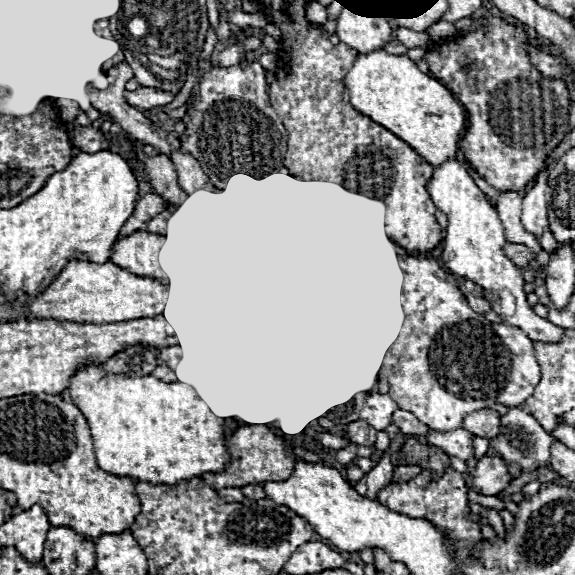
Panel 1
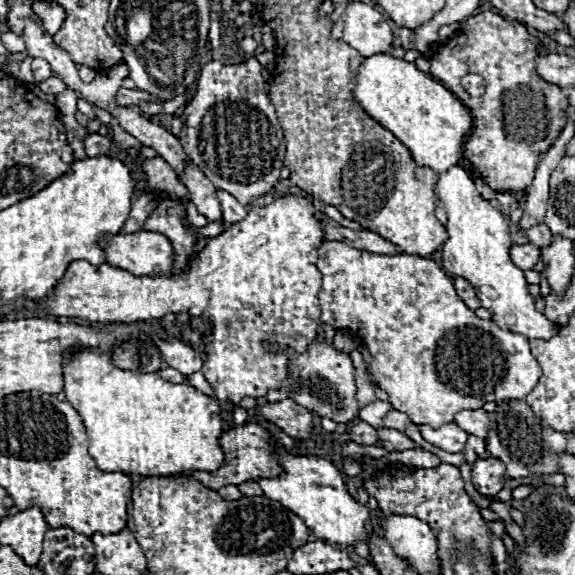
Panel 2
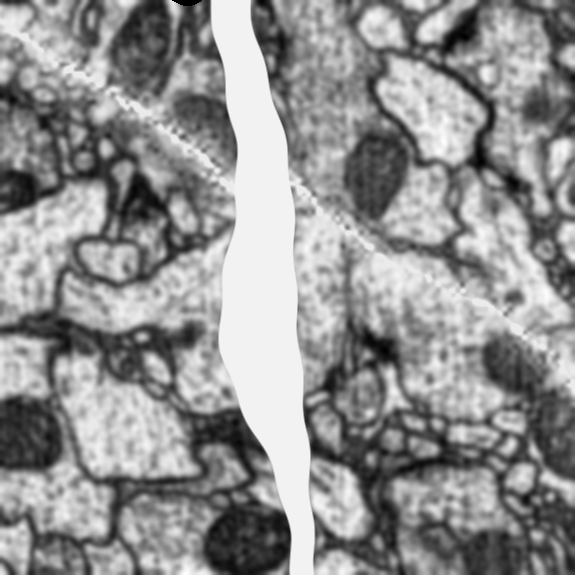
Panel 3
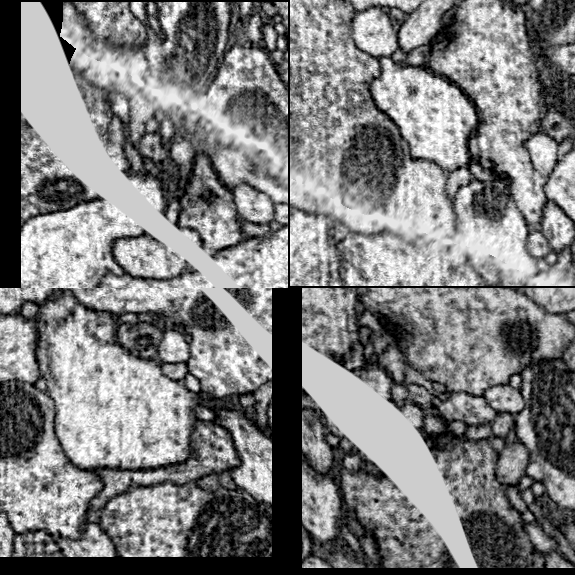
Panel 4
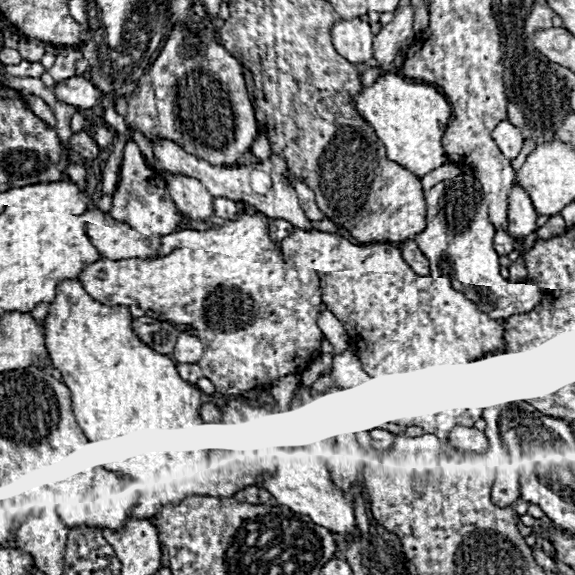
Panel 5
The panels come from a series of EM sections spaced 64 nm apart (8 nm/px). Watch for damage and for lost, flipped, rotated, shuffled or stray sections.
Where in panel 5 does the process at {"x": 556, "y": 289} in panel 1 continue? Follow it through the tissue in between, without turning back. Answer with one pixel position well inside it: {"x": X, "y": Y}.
{"x": 522, "y": 218}

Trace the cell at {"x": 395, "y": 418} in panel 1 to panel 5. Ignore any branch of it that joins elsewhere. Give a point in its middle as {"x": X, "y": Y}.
{"x": 380, "y": 439}

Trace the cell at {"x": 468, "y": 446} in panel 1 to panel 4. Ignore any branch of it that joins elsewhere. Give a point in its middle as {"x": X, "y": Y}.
{"x": 457, "y": 408}

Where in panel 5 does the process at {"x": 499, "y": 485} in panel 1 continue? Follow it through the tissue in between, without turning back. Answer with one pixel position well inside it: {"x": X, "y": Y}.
{"x": 506, "y": 490}

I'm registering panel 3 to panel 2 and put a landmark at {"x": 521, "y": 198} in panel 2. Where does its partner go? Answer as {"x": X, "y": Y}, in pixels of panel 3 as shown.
{"x": 534, "y": 188}

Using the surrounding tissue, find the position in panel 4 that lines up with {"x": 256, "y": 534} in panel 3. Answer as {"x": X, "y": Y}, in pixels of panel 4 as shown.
{"x": 241, "y": 522}

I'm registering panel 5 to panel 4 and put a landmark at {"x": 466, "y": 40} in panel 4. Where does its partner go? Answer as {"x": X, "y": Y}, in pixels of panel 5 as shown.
{"x": 440, "y": 36}

